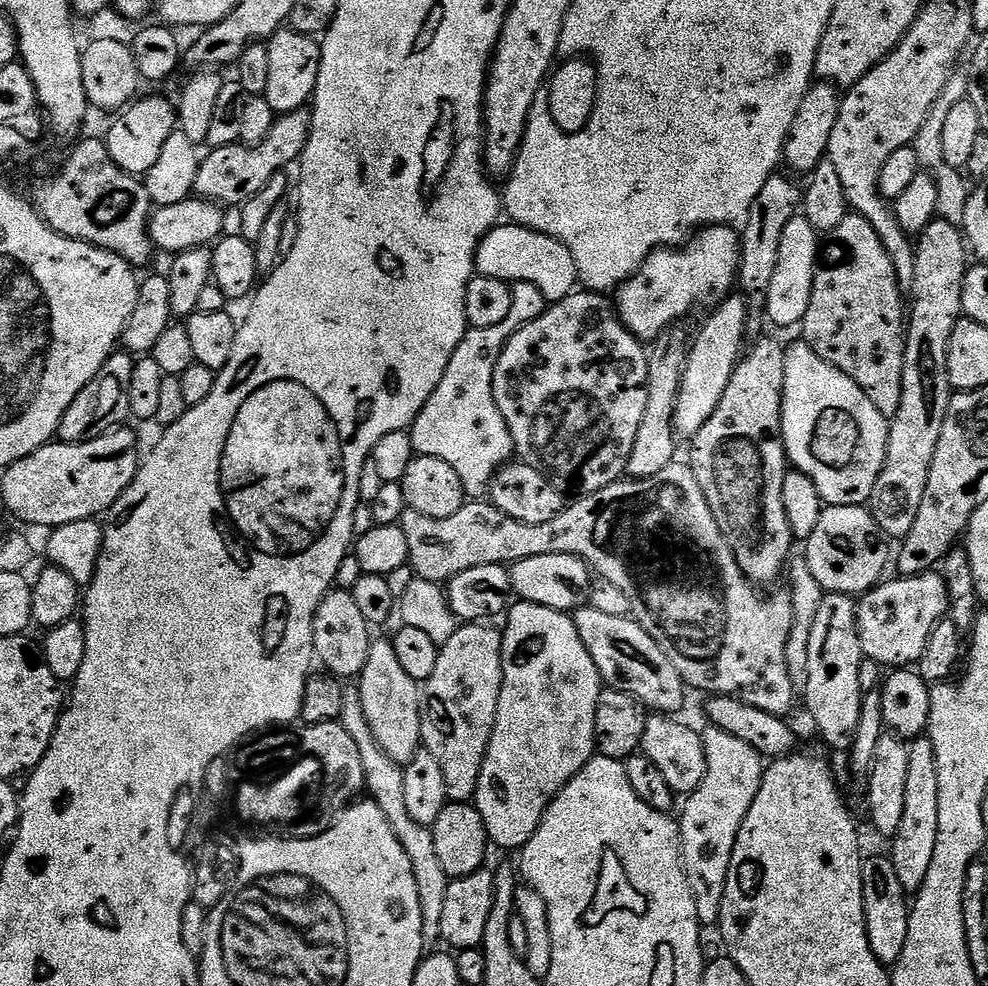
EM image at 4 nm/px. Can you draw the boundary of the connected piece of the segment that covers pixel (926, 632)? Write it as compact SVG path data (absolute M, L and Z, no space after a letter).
M936 570L921 572L919 576L895 579L885 579L859 597L856 609L858 638L862 642L862 650L867 659L878 662L888 670L904 670L920 661L922 650L926 650L926 642L930 642L930 634L934 626L938 626L938 622L949 615L948 587L943 575Z

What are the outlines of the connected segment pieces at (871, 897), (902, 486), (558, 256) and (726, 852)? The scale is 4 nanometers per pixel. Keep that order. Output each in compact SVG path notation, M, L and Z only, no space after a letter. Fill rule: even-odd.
M887 855L872 856L869 860L867 857L863 861L862 898L870 950L874 950L874 958L878 958L880 964L894 966L898 958L902 958L902 950L906 950L910 896L902 890L902 882L898 882L898 874Z
M948 220L930 221L914 247L914 282L904 341L902 406L898 406L898 414L890 421L886 462L866 505L880 531L885 537L892 539L893 536L896 542L910 534L918 506L922 506L926 478L930 478L930 462L934 462L934 450L938 450L938 438L942 438L942 422L946 422L946 410L954 395L946 370L946 350L954 326L962 319L962 286L970 267L970 252L961 229Z
M497 225L489 231L476 248L476 272L511 284L530 282L538 286L545 300L552 304L571 295L577 287L579 276L570 250L541 232L530 231L520 225L505 225Z
M705 727L704 749L706 750L706 774L698 786L698 790L687 793L684 813L678 816L680 825L680 859L684 862L684 873L688 879L690 890L694 894L694 910L698 910L701 925L719 925L722 910L722 894L726 894L726 874L730 874L730 858L734 854L734 842L738 842L738 830L742 830L742 822L746 814L750 814L750 806L754 806L754 798L760 789L766 767L760 752L750 746L750 742L742 742L742 738L734 738L721 728Z

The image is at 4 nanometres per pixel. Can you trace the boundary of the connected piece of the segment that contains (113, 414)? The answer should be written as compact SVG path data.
M127 351L113 352L110 359L105 362L103 372L88 383L86 390L82 390L78 398L74 398L70 410L64 416L58 433L63 443L81 444L93 440L121 427L127 421L124 419L129 419L130 398L126 385L132 377L133 365L133 357Z

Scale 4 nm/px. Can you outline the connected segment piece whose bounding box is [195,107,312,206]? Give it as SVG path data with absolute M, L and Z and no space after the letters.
M307 107L293 112L277 115L276 125L270 134L255 146L245 146L241 143L213 148L200 161L198 178L196 179L195 195L201 200L211 200L221 206L236 204L243 206L274 174L291 169L299 161L308 136L312 132L312 114Z

